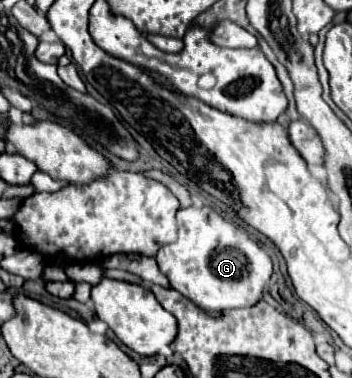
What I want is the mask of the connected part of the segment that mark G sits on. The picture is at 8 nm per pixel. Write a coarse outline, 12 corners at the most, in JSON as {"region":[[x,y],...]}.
{"region":[[209,206],[155,256],[203,310],[261,300],[273,264]]}

